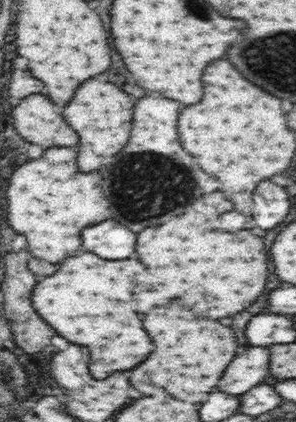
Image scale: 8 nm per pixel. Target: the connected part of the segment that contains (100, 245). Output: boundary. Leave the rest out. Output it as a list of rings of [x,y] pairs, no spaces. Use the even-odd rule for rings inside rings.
[[[105,220],[97,226],[85,228],[81,240],[83,250],[93,252],[103,260],[125,260],[135,254],[135,234],[115,220]]]

